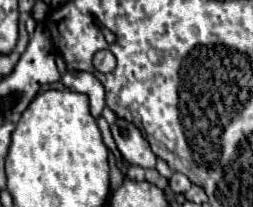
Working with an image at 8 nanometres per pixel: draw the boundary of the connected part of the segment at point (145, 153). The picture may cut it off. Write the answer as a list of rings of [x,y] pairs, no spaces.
[[[116,118],[116,122],[110,126],[110,132],[112,132],[112,138],[114,138],[120,154],[124,156],[124,160],[128,164],[142,166],[142,168],[156,166],[156,156],[134,122]]]

